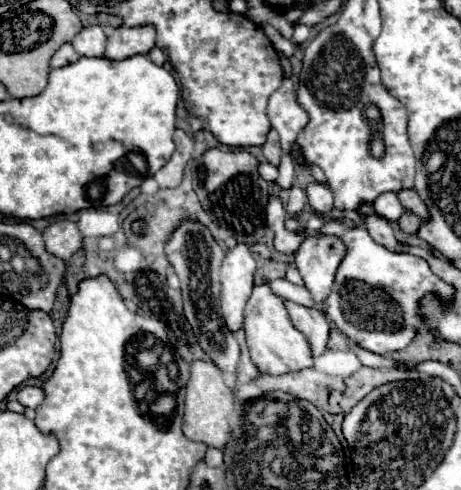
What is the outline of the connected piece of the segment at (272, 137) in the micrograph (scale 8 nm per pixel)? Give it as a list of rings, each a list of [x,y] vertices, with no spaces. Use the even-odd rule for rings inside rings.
[[[270,129],[270,131],[268,131],[268,139],[266,139],[266,143],[262,145],[262,153],[264,153],[264,157],[266,157],[272,165],[276,165],[276,167],[278,167],[282,149],[280,149],[280,141],[278,141],[278,135],[276,135],[276,131],[274,131],[274,129]]]

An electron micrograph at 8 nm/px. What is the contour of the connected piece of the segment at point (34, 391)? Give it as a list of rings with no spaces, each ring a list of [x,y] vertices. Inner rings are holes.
[[[28,385],[24,389],[18,391],[18,397],[16,397],[24,407],[30,407],[30,409],[36,409],[42,401],[44,401],[44,389],[42,387],[34,387],[34,385]]]

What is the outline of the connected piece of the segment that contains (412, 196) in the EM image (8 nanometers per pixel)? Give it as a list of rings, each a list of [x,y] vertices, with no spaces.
[[[404,189],[404,191],[398,191],[396,195],[398,195],[398,199],[400,199],[400,203],[402,203],[402,207],[404,207],[404,209],[408,209],[408,211],[416,213],[416,215],[418,215],[418,217],[422,217],[422,219],[426,219],[426,217],[428,217],[426,205],[422,203],[422,199],[418,197],[418,193],[416,193],[414,189]]]

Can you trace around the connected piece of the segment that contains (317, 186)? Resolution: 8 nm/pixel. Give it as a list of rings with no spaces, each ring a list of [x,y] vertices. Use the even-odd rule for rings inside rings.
[[[312,183],[306,189],[308,203],[316,213],[328,213],[332,209],[332,191],[322,183]]]

